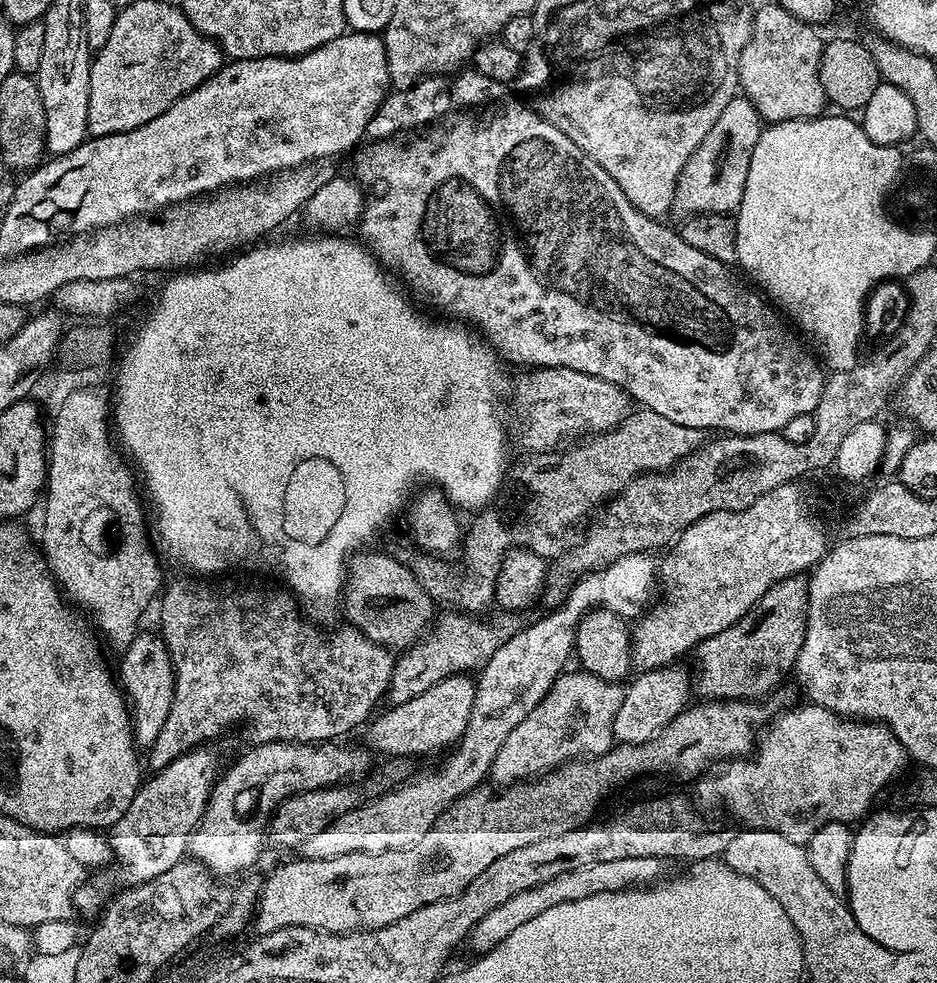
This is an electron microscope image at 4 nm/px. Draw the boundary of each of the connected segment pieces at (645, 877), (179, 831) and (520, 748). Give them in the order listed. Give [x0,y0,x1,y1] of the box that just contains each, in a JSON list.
[[470,856,666,953],[110,746,218,886],[490,670,625,786]]

